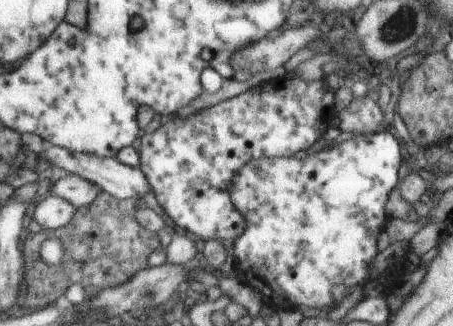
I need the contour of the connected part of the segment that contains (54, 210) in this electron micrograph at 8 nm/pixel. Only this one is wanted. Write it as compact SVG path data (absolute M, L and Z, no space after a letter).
M51 195L39 204L34 204L31 212L32 218L44 229L52 232L70 224L74 218L76 208L65 199Z

